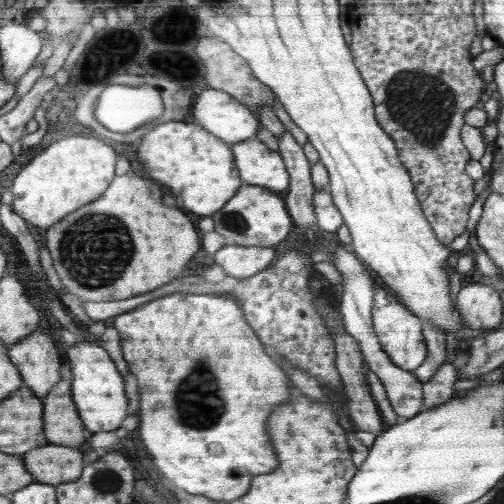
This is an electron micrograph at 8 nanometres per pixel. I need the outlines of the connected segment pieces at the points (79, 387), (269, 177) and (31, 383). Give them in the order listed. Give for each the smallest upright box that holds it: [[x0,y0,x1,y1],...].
[[67,340,128,432],[231,137,290,193],[8,330,62,400]]

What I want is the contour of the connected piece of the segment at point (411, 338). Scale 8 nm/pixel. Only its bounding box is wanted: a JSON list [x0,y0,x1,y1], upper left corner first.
[372,285,427,372]

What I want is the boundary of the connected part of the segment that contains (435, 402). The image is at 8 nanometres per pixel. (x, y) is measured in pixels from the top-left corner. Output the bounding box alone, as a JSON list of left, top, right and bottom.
[422,363,459,410]

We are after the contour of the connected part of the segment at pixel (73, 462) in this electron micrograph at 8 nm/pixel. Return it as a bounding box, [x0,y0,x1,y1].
[24,442,82,485]

